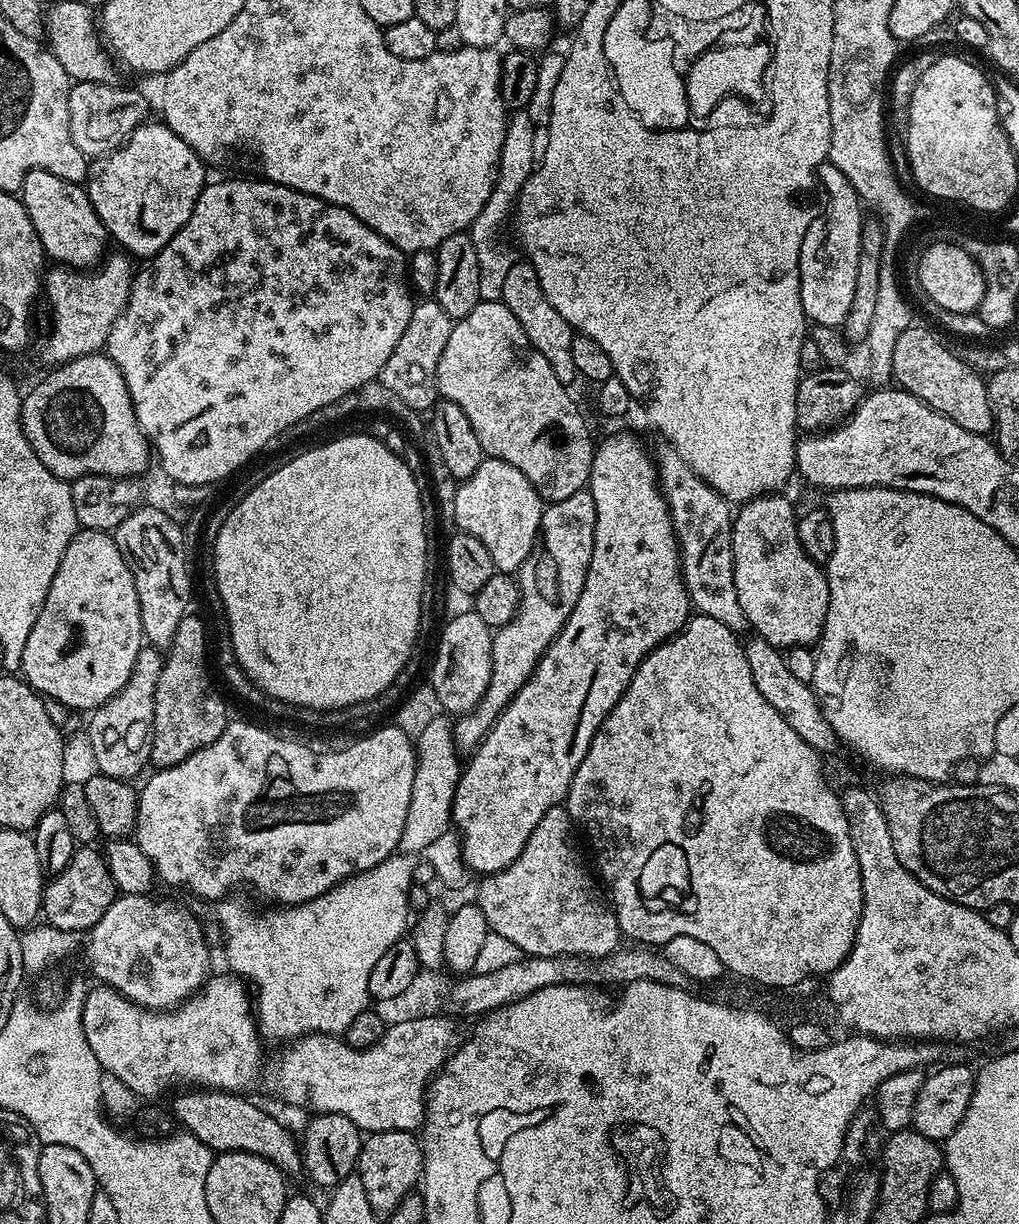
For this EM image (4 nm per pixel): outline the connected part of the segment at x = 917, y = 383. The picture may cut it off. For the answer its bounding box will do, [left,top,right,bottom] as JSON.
[892,326,993,434]

